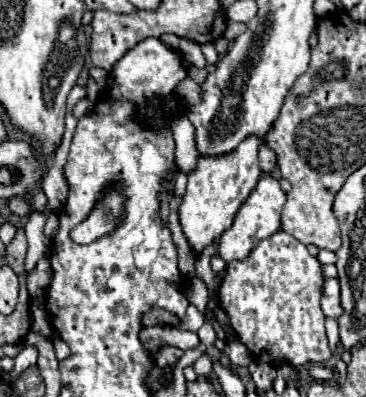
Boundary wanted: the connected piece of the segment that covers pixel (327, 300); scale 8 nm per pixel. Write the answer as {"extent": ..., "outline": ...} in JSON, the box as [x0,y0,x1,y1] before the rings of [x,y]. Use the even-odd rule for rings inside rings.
{"extent":[321,279,343,319],"outline":[[[325,279],[323,295],[321,295],[321,309],[323,309],[325,317],[331,317],[331,319],[337,319],[343,313],[337,279]]]}

